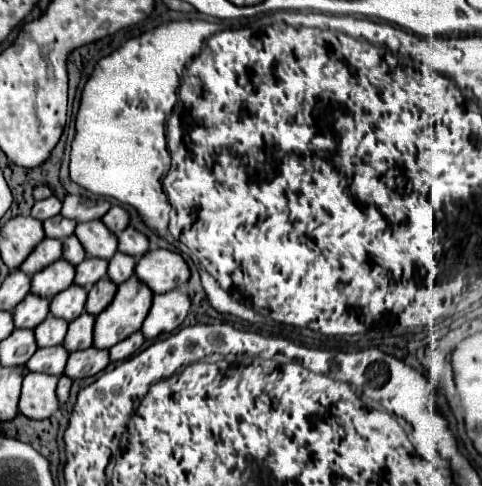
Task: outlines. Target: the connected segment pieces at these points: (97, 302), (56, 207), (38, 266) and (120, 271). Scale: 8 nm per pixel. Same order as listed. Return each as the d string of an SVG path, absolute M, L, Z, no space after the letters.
M108 278L96 282L96 286L92 286L88 290L88 300L86 300L86 312L88 314L100 314L114 298L116 286L112 286L112 282L108 282Z
M50 196L46 200L40 200L32 206L32 212L30 216L36 218L36 220L46 220L46 218L52 218L56 214L60 214L60 208L62 208L62 202L56 198L56 196Z
M44 238L34 250L32 254L24 260L24 264L20 264L18 270L22 270L24 274L32 276L36 272L40 272L42 268L50 266L52 262L62 258L62 242L60 240L52 240L52 238Z
M118 252L108 264L108 278L114 284L122 284L134 274L134 266L136 266L136 260L132 256Z

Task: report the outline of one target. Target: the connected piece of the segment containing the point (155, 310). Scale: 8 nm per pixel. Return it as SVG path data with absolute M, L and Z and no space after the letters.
M172 290L166 294L156 294L152 298L152 308L150 308L140 332L148 340L166 336L182 324L188 310L190 310L190 298L184 292Z

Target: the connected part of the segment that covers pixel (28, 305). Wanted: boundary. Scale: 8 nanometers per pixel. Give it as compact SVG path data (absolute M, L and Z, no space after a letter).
M28 294L12 310L14 328L36 328L48 316L48 306L50 306L50 300L44 302L42 298L34 298L34 294Z

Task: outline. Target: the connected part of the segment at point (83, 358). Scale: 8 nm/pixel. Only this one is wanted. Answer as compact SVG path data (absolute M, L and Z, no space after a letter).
M98 348L78 350L76 354L70 354L64 368L64 376L72 380L88 378L102 372L106 366L108 366L108 350L98 350Z

